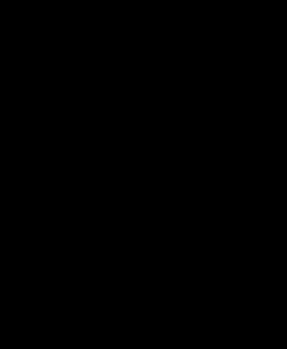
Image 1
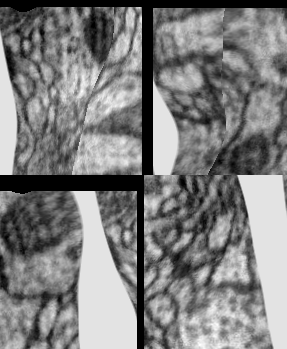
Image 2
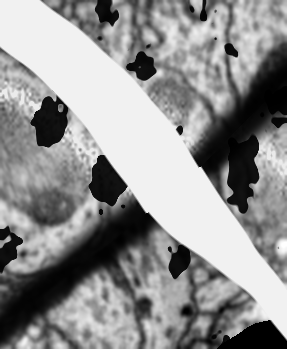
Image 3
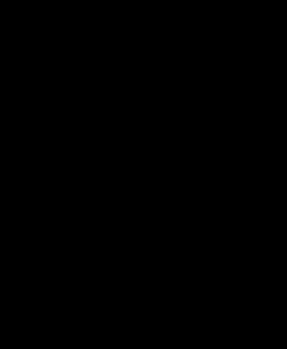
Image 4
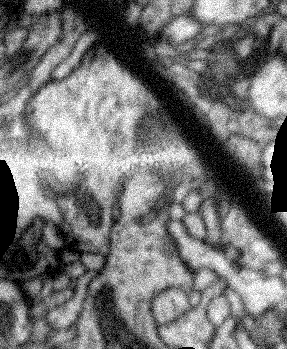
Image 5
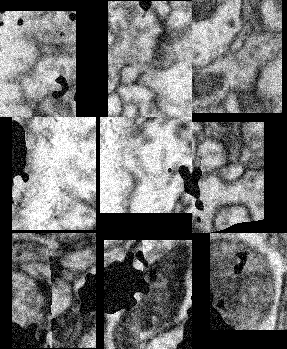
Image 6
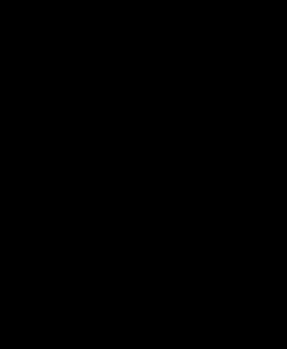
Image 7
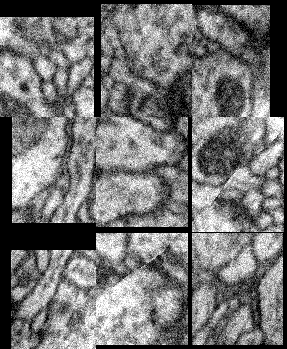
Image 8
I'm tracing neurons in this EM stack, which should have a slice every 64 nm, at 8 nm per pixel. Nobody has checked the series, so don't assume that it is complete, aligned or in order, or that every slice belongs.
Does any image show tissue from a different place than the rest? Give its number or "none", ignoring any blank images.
5

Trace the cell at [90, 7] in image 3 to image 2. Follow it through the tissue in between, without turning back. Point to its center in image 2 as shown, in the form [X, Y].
[35, 115]

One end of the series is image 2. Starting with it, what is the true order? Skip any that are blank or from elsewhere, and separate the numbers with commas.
2, 8, 6, 3

